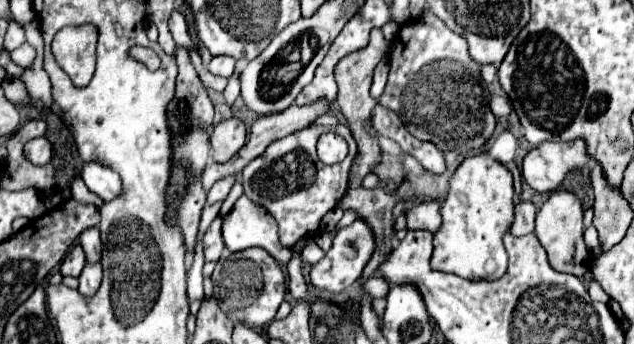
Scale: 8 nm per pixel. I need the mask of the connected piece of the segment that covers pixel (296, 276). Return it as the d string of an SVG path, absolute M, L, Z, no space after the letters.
M300 239L300 241L292 247L292 251L294 251L294 259L290 259L290 263L286 265L286 269L288 269L288 279L290 279L288 289L290 289L290 295L292 295L294 301L302 301L304 295L306 295L306 281L304 281L302 271L300 271L300 267L302 267L300 253L302 253L304 243L306 243L306 239Z

